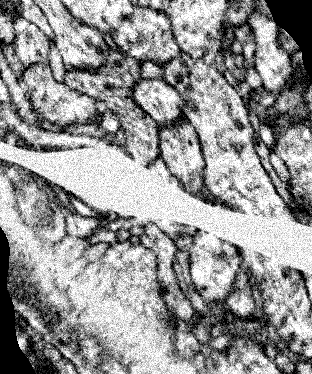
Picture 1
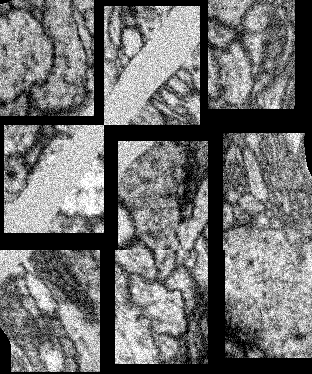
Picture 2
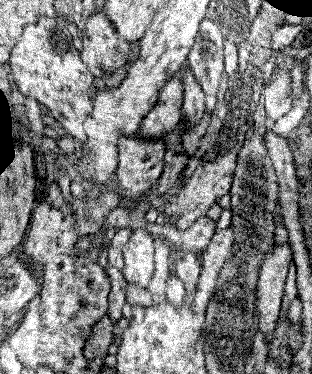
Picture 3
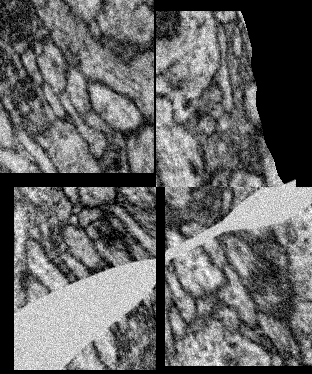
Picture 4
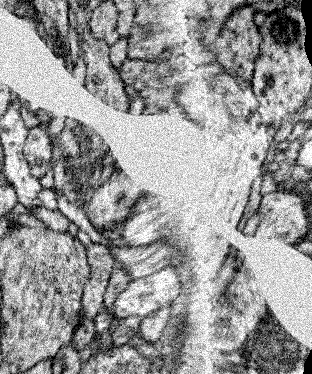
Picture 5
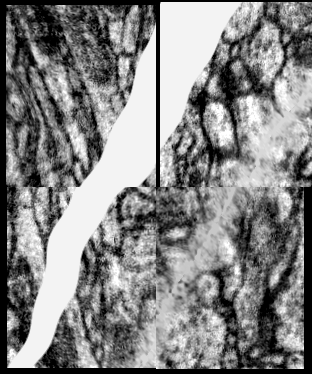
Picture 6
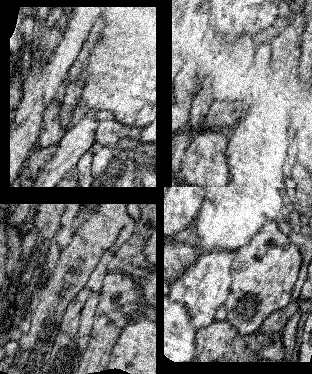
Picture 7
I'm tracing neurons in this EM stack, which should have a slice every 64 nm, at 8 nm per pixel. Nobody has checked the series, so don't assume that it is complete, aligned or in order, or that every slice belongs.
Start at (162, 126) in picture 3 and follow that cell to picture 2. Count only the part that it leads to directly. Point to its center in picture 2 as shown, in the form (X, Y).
(90, 190)

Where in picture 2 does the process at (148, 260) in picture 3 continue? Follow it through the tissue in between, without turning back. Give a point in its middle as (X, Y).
(162, 305)

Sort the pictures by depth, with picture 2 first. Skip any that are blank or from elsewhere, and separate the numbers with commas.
2, 1, 5, 7, 6, 4, 3

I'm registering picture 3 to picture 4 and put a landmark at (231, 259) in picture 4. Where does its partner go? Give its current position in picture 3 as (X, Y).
(108, 260)

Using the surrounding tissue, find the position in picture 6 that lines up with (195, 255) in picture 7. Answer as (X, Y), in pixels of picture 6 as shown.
(245, 91)

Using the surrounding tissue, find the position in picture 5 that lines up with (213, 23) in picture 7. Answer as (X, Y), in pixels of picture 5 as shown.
(87, 353)

